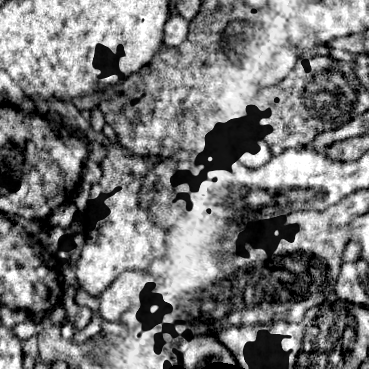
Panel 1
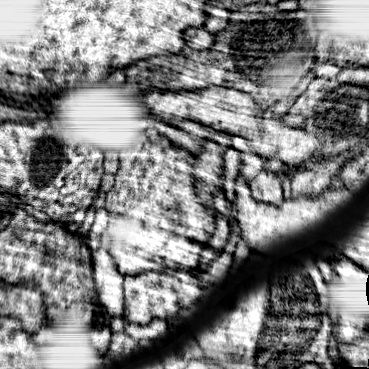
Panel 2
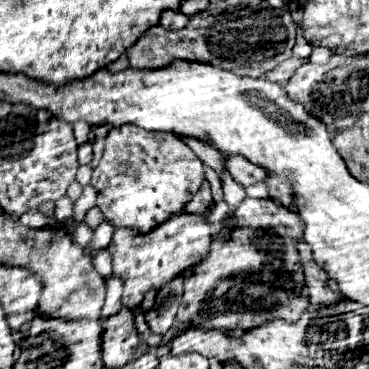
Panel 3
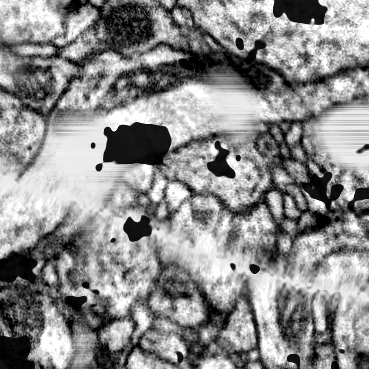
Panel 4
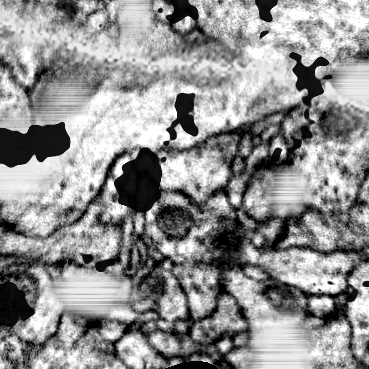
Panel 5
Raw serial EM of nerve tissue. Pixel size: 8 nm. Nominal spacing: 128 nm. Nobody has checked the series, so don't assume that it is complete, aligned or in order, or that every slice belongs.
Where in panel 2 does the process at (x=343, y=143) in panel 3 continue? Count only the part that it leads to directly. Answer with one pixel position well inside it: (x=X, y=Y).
(x=357, y=175)

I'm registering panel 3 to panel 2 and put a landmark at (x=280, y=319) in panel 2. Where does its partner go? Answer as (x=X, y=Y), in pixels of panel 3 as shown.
(x=300, y=362)

